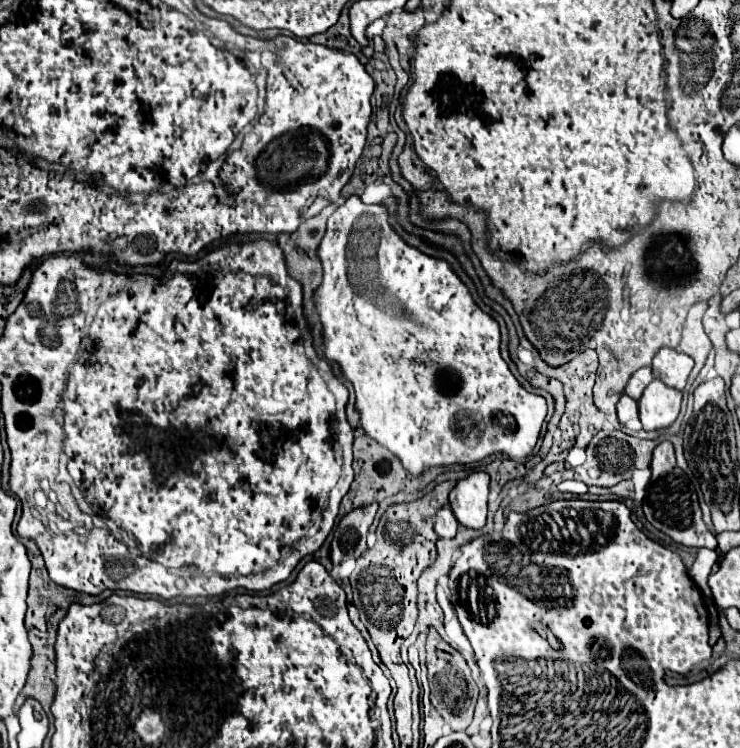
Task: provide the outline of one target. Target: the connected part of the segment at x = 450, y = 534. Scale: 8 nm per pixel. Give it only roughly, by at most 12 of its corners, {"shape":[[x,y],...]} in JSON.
{"shape":[[441,507],[435,515],[435,533],[453,539],[457,523],[451,507]]}

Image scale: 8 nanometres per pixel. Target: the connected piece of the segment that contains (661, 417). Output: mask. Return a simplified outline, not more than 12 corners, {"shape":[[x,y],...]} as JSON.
{"shape":[[653,379],[639,399],[645,431],[669,427],[681,391]]}

